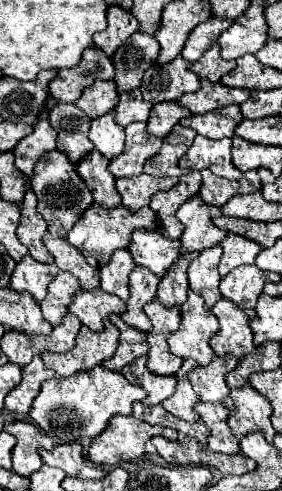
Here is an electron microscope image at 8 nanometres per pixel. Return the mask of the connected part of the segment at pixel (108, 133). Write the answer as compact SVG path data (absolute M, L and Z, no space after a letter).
M107 112L99 118L95 118L91 122L91 130L89 130L91 142L105 158L117 156L123 150L123 142L125 142L125 130L113 118L115 118L113 112Z

